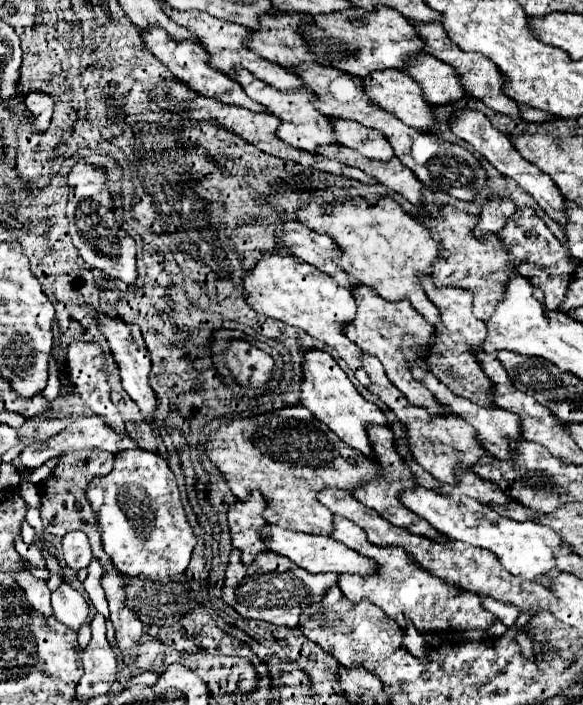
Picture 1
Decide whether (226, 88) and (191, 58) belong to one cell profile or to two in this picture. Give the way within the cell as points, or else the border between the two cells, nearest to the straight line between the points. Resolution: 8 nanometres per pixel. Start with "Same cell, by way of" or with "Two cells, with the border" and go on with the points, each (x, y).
Same cell, by way of (206, 71)

